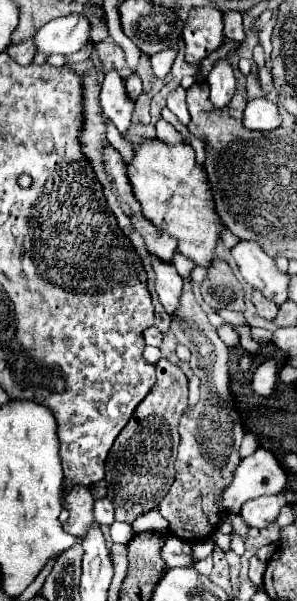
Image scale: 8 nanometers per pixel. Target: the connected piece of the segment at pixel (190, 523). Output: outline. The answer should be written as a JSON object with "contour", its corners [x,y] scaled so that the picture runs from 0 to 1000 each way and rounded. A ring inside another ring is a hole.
{"contour":[[[626,468],[593,534],[572,541],[593,564],[646,584],[640,614],[673,627],[673,667],[620,684],[606,697],[606,744],[593,764],[593,800],[566,824],[539,837],[539,854],[569,870],[593,894],[663,902],[717,890],[741,867],[761,860],[754,840],[741,837],[741,817],[781,804],[781,784],[808,774],[808,737],[822,727],[815,700],[788,677],[788,657],[774,651],[768,624],[768,577],[727,557],[694,521],[660,504],[646,478]]]}

